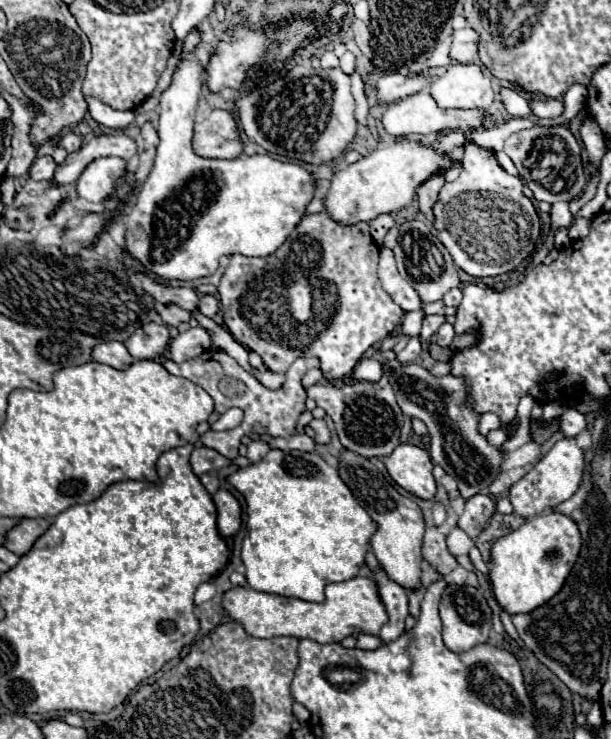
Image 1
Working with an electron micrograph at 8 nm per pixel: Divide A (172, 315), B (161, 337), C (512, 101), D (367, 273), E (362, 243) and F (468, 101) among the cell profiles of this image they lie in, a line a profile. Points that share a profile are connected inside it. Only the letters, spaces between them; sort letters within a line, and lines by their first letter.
A
B
C
D E
F

